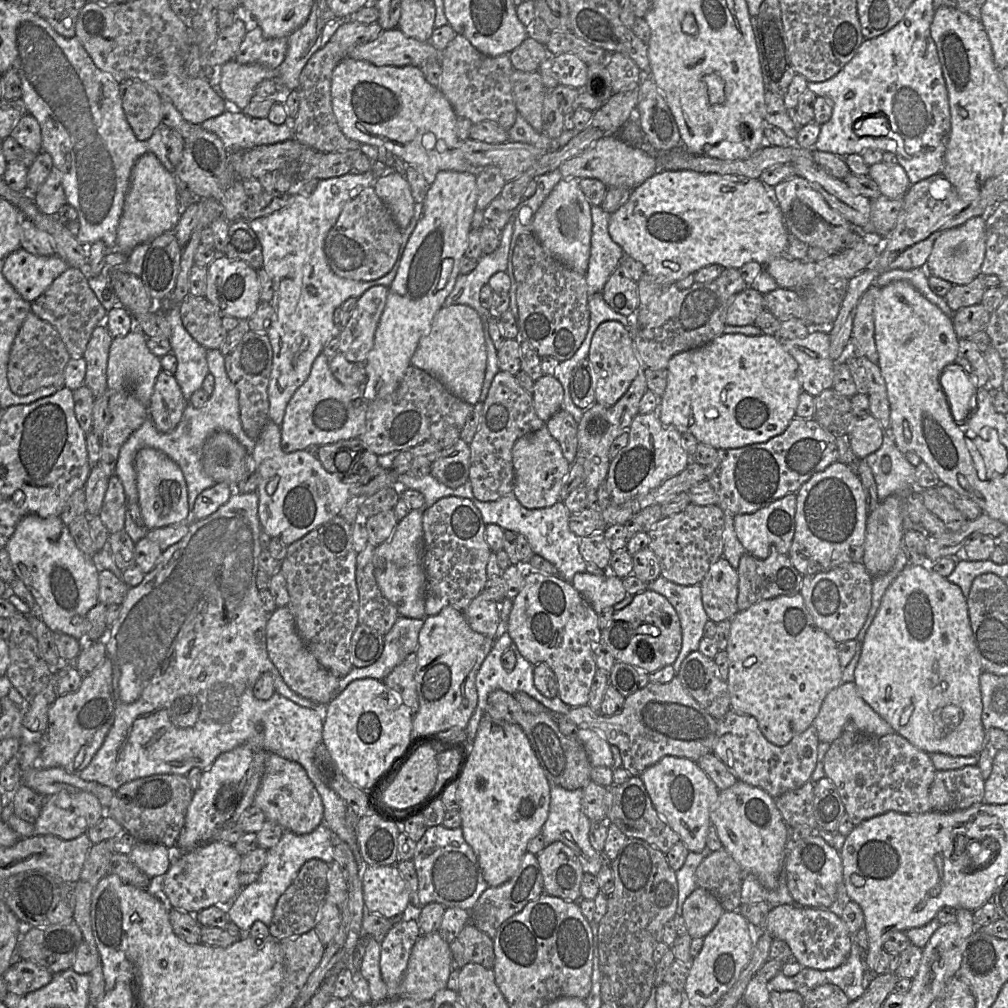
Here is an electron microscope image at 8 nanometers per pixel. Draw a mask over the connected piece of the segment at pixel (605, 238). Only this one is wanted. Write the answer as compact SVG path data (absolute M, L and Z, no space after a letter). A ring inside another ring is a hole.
M601 206L591 207L592 234L591 254L586 273L588 295L602 293L605 283L612 272L619 266L624 254L608 231L611 214Z

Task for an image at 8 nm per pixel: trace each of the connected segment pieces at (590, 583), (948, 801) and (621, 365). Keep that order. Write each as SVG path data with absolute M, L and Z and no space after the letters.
M610 563L603 570L605 574L602 576L578 572L571 582L597 614L606 607L614 606L627 596L622 579L611 573Z
M977 765L937 771L930 787L931 810L953 812L983 802L985 780Z
M605 321L593 335L588 360L596 374L596 402L604 406L614 405L628 390L639 371L644 371L629 330L618 321Z

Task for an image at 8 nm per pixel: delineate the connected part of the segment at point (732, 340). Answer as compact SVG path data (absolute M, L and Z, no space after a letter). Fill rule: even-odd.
M741 333L722 334L711 342L692 350L683 351L674 355L667 367L667 386L659 400L658 416L665 427L674 427L681 434L690 433L699 443L718 449L734 449L747 445L764 443L769 439L782 434L794 417L799 402L799 395L803 391L798 379L798 363L782 345L782 341L775 336L762 334L759 336L747 336Z

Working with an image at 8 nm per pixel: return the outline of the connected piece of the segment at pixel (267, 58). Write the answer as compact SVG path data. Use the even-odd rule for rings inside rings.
M260 26L246 33L234 59L239 64L261 64L277 69L284 61L288 38L266 38Z

